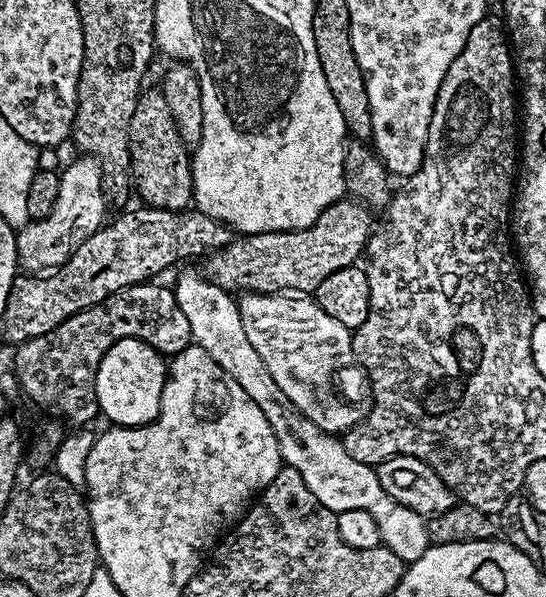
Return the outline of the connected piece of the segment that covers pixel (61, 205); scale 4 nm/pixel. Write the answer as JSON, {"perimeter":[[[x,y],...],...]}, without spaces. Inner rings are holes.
{"perimeter":[[[80,157],[73,167],[65,166],[60,175],[58,201],[44,219],[33,219],[16,231],[16,257],[28,273],[47,273],[61,267],[106,222],[104,191],[100,188],[100,167],[91,157]]]}

